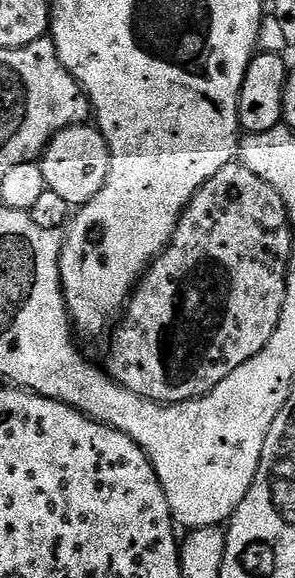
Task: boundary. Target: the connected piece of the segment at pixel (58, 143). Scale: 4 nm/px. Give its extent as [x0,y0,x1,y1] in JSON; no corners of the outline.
[41,125,111,208]

